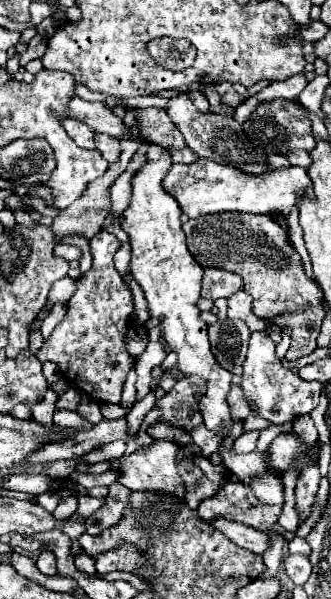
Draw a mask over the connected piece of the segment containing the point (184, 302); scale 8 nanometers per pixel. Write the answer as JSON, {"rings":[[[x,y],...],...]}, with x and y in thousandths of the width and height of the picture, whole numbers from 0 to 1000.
{"rings":[[[453,242],[453,249],[441,252],[441,275],[429,275],[399,295],[399,329],[387,349],[369,352],[363,379],[393,396],[393,456],[435,482],[453,526],[495,529],[483,549],[495,556],[502,576],[526,589],[538,589],[538,616],[556,626],[610,626],[628,633],[628,656],[610,659],[610,666],[598,669],[616,710],[671,713],[671,726],[683,730],[701,713],[683,673],[701,623],[653,606],[634,586],[622,539],[604,533],[604,516],[592,513],[592,503],[604,499],[604,466],[616,449],[586,436],[556,406],[556,386],[544,369],[550,352],[532,332],[489,312],[489,299],[502,295],[514,275],[514,252],[477,242]]]}

